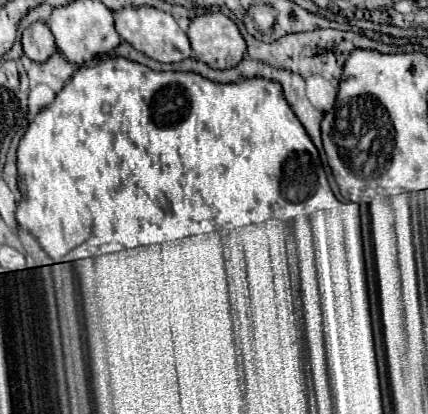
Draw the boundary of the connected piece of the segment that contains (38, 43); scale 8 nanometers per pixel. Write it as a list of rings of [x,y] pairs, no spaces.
[[[38,21],[38,23],[32,23],[28,29],[24,29],[22,49],[24,49],[24,55],[32,61],[38,61],[38,63],[46,61],[56,51],[54,37],[52,37],[48,25]]]

